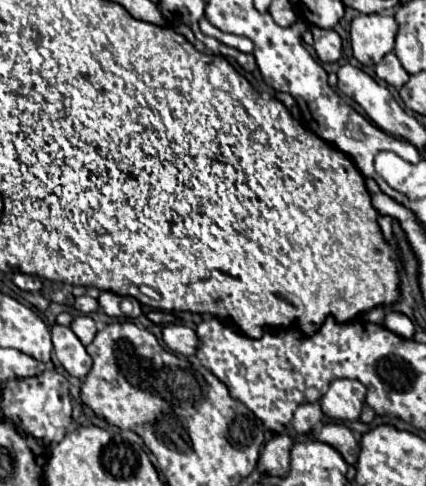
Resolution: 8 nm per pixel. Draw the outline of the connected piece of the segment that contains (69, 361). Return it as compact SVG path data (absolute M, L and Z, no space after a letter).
M55 323L51 327L51 341L55 355L65 367L65 371L73 377L83 379L83 375L87 375L87 371L91 369L91 357L85 351L83 343L77 339L77 335L69 327Z

